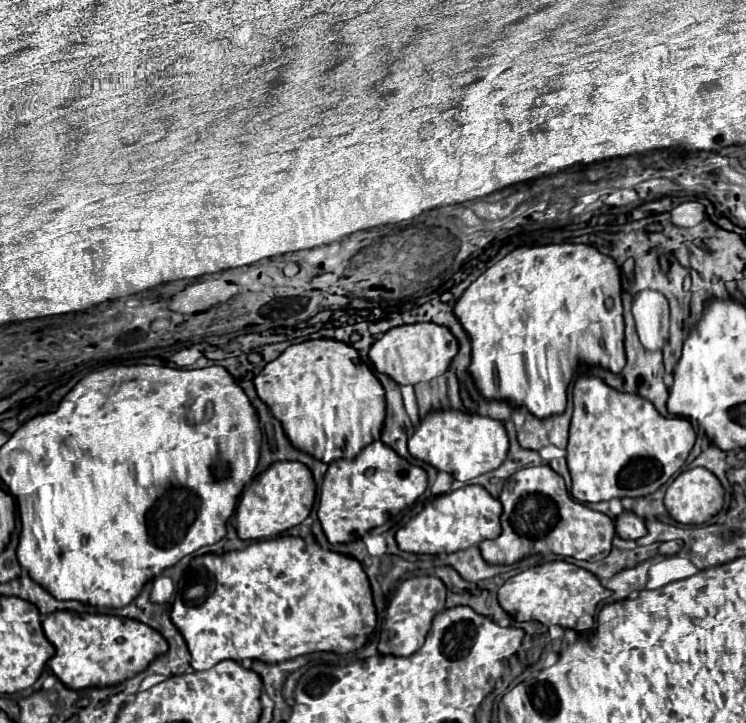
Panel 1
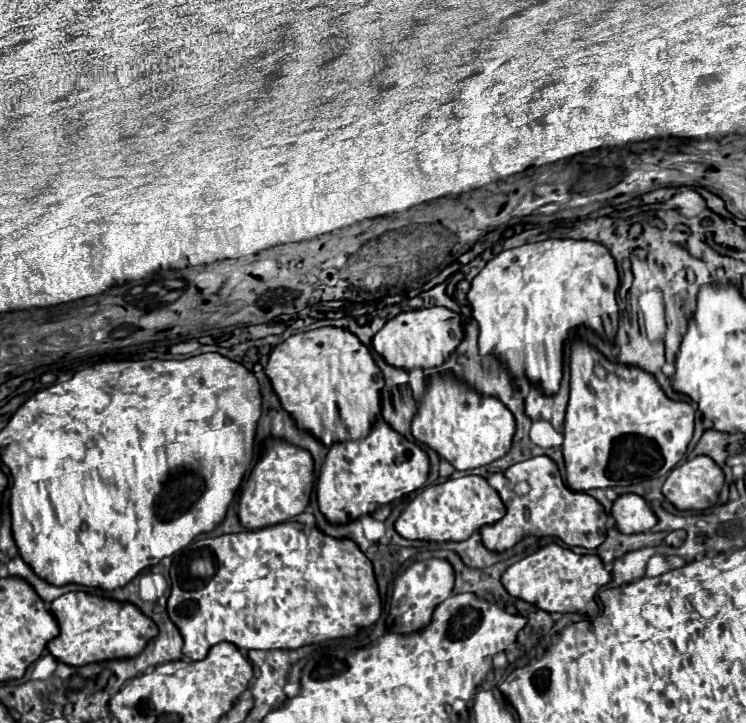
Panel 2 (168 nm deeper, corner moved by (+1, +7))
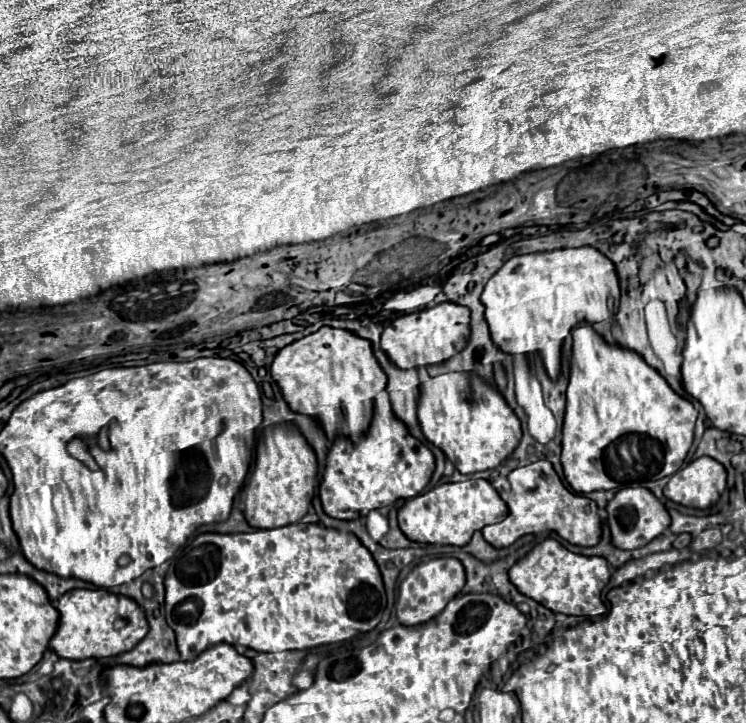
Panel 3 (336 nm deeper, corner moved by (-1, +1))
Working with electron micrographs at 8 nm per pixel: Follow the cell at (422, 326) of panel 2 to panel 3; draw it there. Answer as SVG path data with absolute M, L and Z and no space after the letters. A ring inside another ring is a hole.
M452 302L436 304L434 308L412 312L396 318L384 332L380 348L398 368L420 368L430 364L442 364L444 360L458 354L470 338L470 310Z

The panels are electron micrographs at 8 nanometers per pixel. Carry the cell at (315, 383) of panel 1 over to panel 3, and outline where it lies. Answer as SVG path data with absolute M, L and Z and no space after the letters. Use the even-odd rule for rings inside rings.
M322 326L318 332L284 346L270 368L292 412L316 418L328 440L340 434L350 438L364 434L374 412L374 396L386 388L386 374L372 354L368 340L348 332Z

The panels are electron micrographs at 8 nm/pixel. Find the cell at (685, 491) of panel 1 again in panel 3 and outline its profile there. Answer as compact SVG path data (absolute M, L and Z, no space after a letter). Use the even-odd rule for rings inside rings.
M696 458L680 468L666 484L664 496L676 504L706 510L726 490L726 470L714 458Z

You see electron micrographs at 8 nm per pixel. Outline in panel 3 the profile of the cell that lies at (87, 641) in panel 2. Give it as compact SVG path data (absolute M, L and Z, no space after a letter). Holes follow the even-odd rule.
M102 588L66 592L56 600L56 610L60 620L58 630L50 640L50 648L66 660L110 658L122 652L130 652L150 630L142 608L132 598L116 596Z

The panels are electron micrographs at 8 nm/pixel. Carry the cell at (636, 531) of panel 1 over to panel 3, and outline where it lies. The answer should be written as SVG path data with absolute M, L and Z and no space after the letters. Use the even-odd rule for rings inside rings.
M622 488L606 506L608 512L608 526L612 532L612 544L624 550L634 550L656 536L660 536L670 526L670 516L660 500L646 488Z

